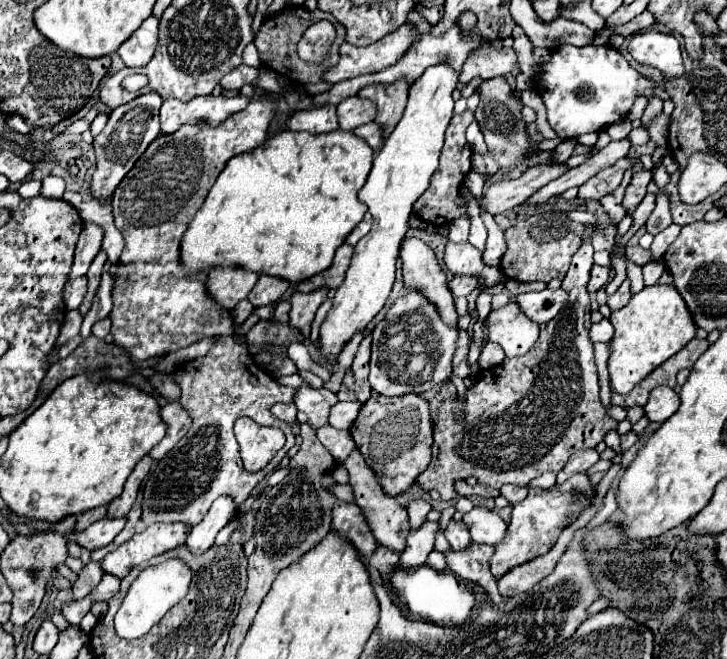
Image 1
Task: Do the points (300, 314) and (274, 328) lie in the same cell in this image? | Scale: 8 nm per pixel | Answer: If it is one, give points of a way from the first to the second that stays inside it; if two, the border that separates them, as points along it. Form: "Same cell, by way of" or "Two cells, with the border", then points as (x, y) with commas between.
Two cells, with the border (289, 300), (291, 306), (291, 310), (289, 313), (290, 324), (292, 324), (294, 328), (300, 330), (304, 334), (304, 337), (306, 339)

